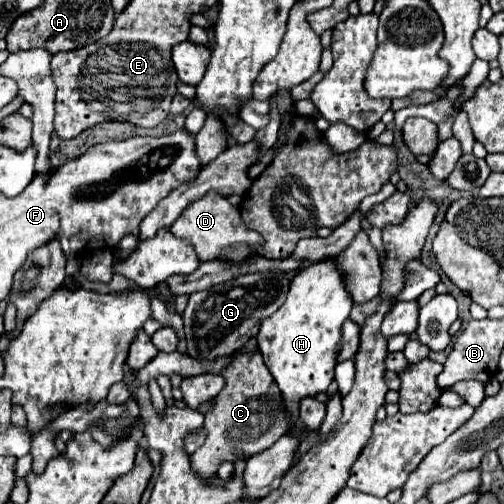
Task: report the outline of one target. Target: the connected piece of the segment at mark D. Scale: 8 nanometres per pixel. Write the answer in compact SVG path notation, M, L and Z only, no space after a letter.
M208 191L198 201L190 203L180 213L180 217L170 227L170 231L172 231L172 235L176 235L180 239L190 239L194 243L194 251L196 251L200 261L212 261L212 259L220 257L230 245L240 243L240 241L248 243L250 247L256 247L264 241L260 233L256 233L244 225L242 217L240 217L240 209L230 205L230 201L216 191Z

